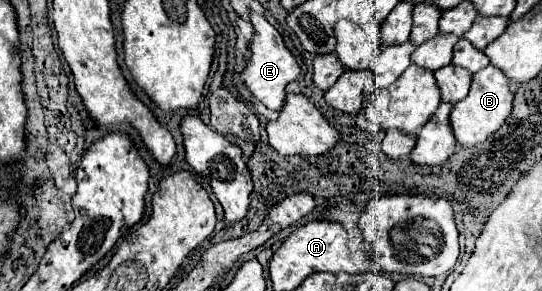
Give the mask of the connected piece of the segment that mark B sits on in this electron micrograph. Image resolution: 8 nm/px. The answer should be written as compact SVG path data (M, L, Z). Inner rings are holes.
M489 64L487 68L475 72L467 98L463 98L459 104L455 104L451 110L451 116L449 116L451 130L453 130L457 144L461 148L473 148L473 146L485 142L493 132L497 132L501 128L505 118L511 114L511 104L513 104L513 92L509 88L507 78L503 76L503 72L499 72L499 68Z

